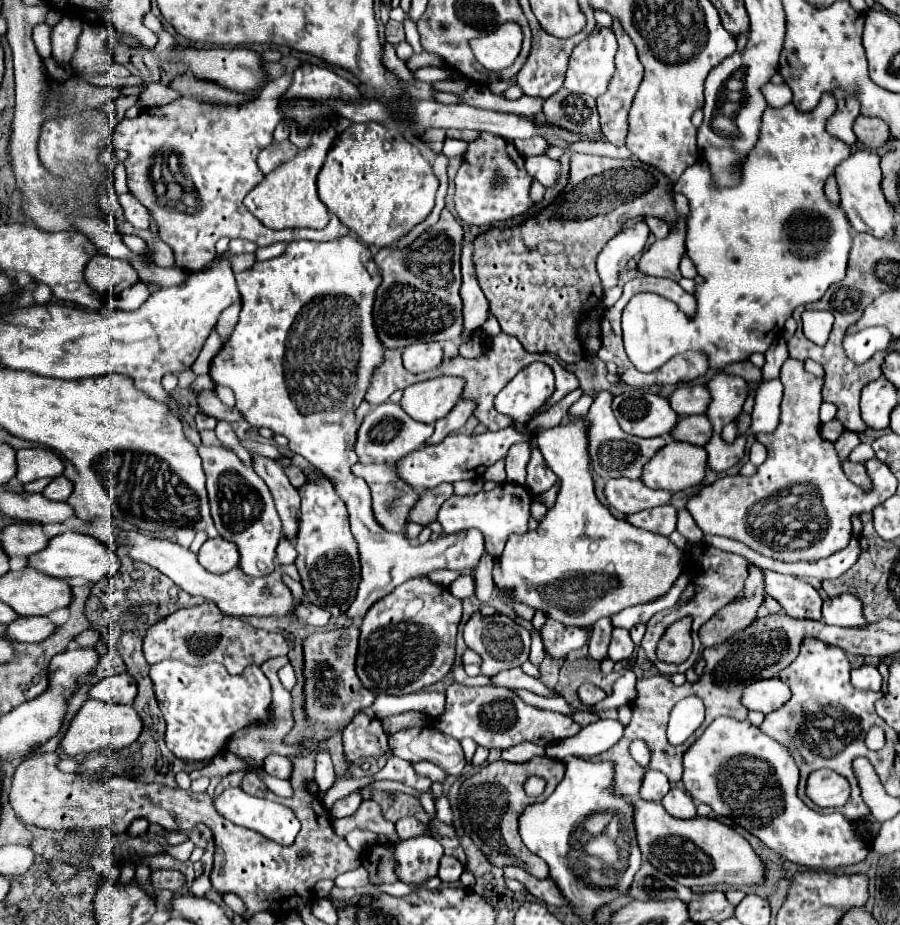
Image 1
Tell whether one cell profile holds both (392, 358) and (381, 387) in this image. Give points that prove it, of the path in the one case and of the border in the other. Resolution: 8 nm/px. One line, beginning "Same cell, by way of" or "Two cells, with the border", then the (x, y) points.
Same cell, by way of (380, 384)

